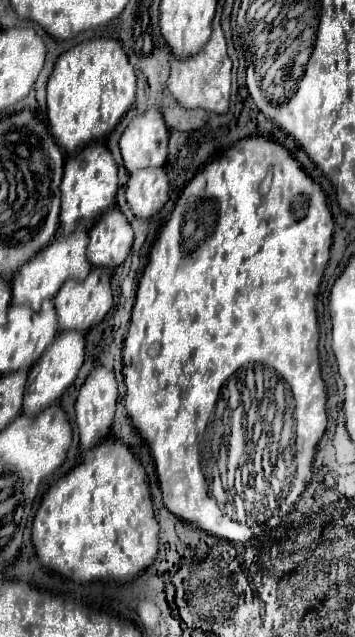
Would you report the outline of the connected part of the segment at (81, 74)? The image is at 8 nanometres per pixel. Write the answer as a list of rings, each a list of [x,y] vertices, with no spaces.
[[[109,38],[84,41],[64,52],[56,60],[54,70],[48,78],[46,100],[48,100],[50,132],[52,132],[52,136],[56,136],[60,146],[68,152],[78,150],[84,144],[90,144],[92,140],[102,140],[114,130],[118,120],[128,112],[130,104],[134,102],[134,94],[136,94],[136,74],[130,68],[128,56],[120,48],[120,42]]]

